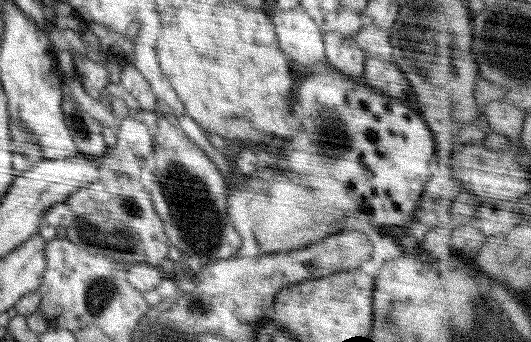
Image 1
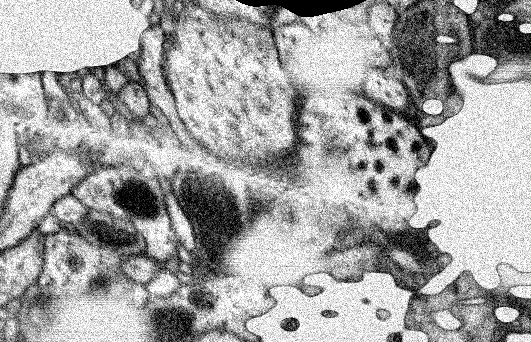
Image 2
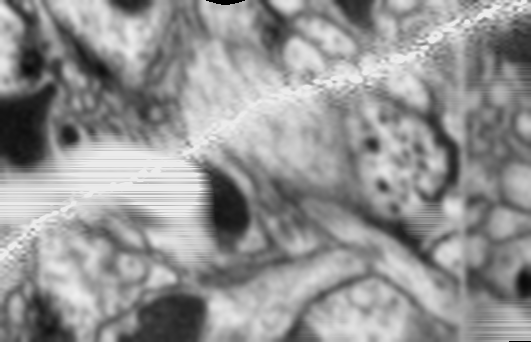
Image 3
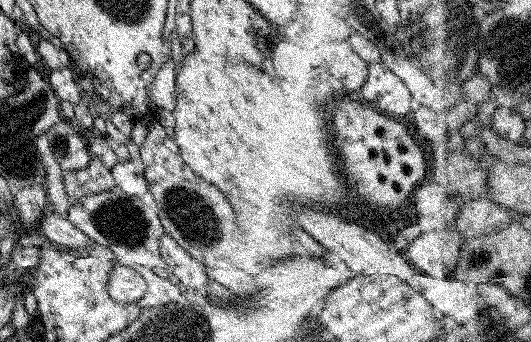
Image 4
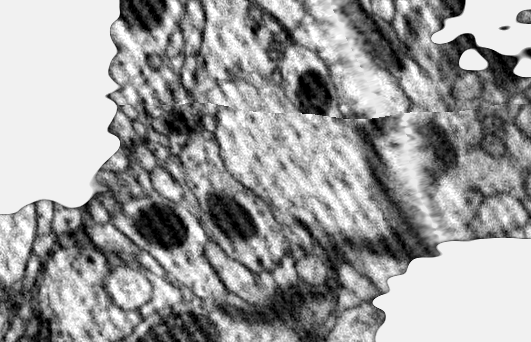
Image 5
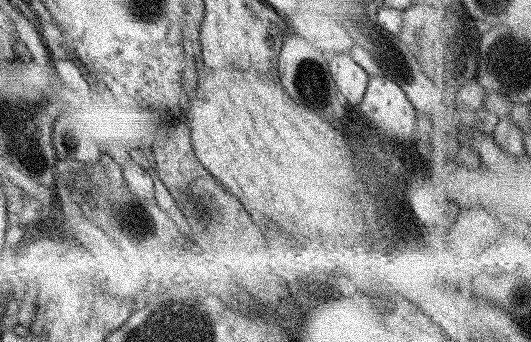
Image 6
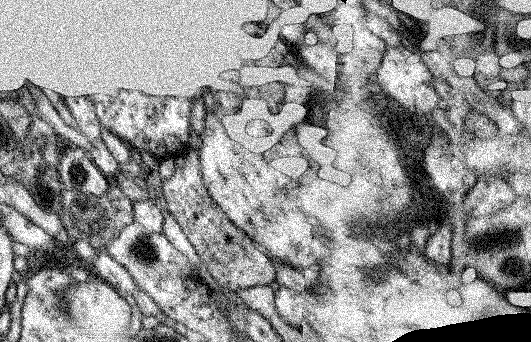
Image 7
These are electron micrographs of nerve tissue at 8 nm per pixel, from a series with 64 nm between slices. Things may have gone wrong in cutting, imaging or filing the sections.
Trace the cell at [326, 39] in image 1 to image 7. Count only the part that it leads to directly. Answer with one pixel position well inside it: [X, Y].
[367, 50]

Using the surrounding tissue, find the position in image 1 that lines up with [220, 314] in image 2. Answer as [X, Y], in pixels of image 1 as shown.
[218, 323]

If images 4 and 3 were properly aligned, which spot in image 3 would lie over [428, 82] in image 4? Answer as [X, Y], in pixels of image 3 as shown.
[450, 85]

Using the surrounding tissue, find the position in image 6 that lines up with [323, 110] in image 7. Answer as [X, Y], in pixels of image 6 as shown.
[312, 80]

